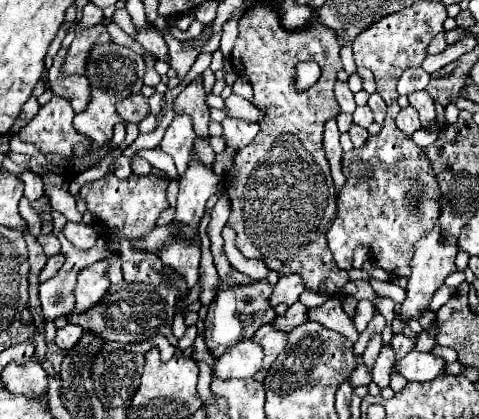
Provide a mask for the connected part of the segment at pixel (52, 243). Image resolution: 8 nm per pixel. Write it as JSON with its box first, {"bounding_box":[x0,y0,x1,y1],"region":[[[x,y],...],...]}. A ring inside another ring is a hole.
{"bounding_box":[38,233,60,257],"region":[[[40,233],[40,235],[38,235],[38,243],[42,245],[42,249],[44,249],[44,253],[46,253],[48,257],[52,257],[52,255],[56,255],[56,253],[60,251],[60,241],[56,239],[54,233],[48,233],[48,235]]]}

